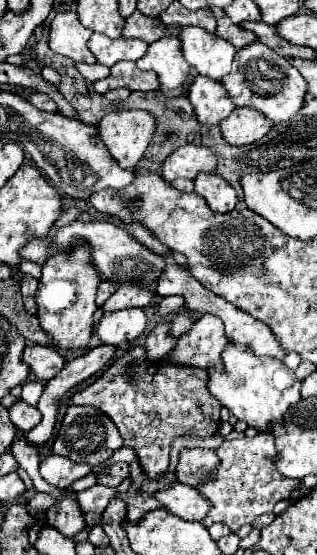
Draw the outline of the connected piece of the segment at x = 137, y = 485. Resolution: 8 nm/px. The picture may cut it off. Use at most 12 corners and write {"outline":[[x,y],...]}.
{"outline":[[138,461],[130,465],[132,487],[118,493],[128,505],[128,519],[136,523],[146,511],[160,507],[152,493],[156,485],[142,475]]}

